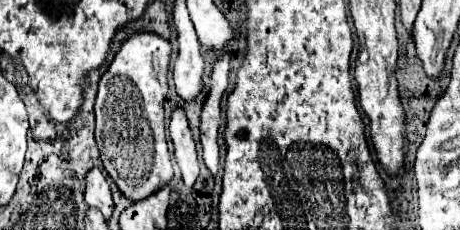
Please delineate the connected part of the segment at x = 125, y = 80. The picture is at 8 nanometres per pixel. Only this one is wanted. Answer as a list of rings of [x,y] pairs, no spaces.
[[[137,33],[121,45],[107,73],[99,81],[95,99],[95,139],[105,171],[131,203],[147,199],[173,179],[163,115],[163,103],[169,91],[169,59],[169,41],[153,33]]]

